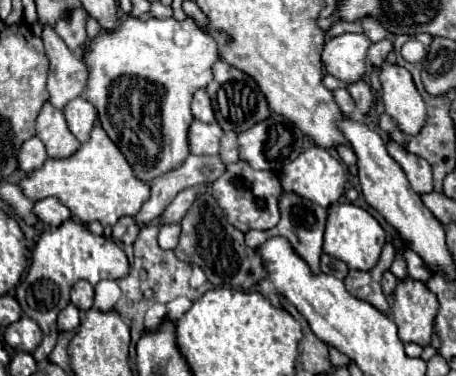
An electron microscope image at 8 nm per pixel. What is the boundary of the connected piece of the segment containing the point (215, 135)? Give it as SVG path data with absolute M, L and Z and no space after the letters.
M194 119L190 123L190 153L194 155L218 155L222 129L218 123L202 123Z

